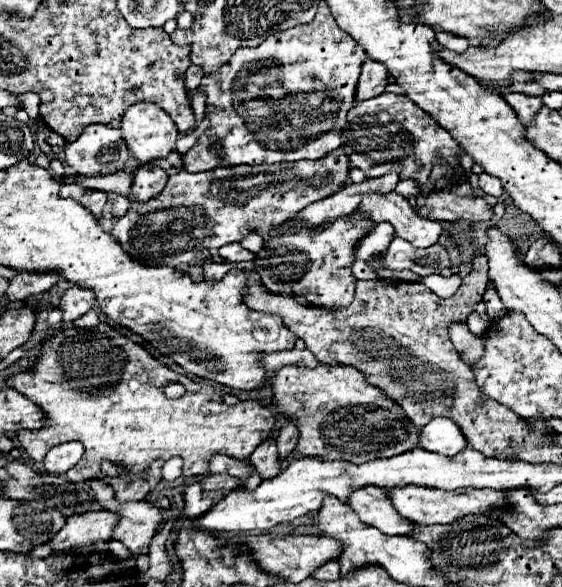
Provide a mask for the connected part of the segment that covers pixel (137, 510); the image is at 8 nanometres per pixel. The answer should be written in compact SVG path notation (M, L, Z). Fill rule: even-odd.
M97 480L97 498L95 504L117 514L117 524L113 526L113 538L123 542L133 554L147 554L149 542L157 526L165 520L161 508L151 502L117 502L115 492L109 484Z

